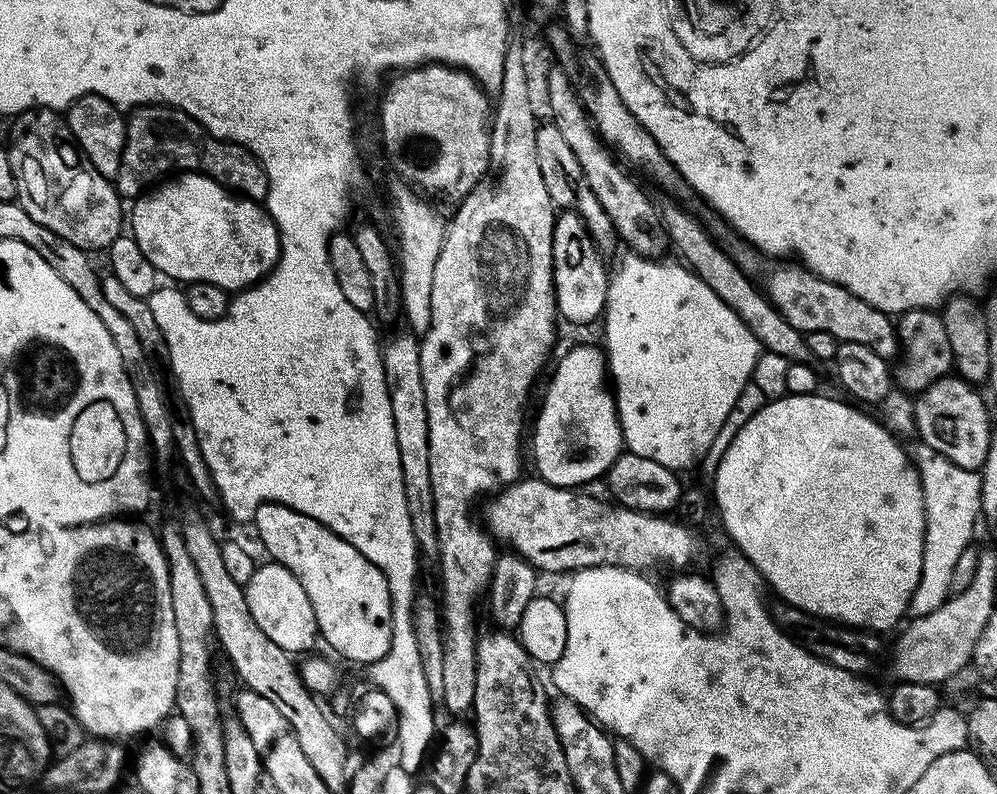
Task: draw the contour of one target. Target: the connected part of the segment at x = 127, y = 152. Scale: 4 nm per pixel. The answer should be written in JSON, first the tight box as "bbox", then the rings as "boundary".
{"bbox":[114,105,268,202],"boundary":[[[137,105],[133,109],[126,120],[127,140],[124,143],[122,163],[114,181],[120,198],[126,198],[128,202],[135,201],[154,182],[152,180],[160,170],[166,172],[179,165],[182,170],[200,171],[253,201],[262,202],[267,199],[268,175],[265,174],[263,164],[247,148],[207,135],[192,116],[172,105]]]}

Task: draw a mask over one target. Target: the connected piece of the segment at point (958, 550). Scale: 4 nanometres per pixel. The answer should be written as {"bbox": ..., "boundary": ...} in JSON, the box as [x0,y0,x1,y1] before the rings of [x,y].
{"bbox":[910,442,981,617],"boundary":[[[923,442],[916,443],[912,449],[912,460],[920,475],[923,487],[924,504],[924,538],[922,556],[922,574],[918,586],[912,595],[910,612],[913,617],[930,614],[945,603],[950,593],[952,569],[957,559],[971,540],[976,522],[980,520],[981,478],[979,471],[966,470],[950,462],[944,455],[938,454]]]}

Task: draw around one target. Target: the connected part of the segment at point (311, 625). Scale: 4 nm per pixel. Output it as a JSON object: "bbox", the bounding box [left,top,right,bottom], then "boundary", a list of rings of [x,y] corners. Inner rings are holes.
{"bbox":[243,562,318,654],"boundary":[[[275,562],[261,563],[250,582],[243,585],[246,606],[250,606],[250,614],[254,622],[258,622],[262,634],[270,638],[277,646],[282,646],[289,654],[307,653],[307,648],[318,644],[318,629],[314,618],[314,606],[310,606],[310,598],[306,598],[306,590],[302,590],[302,582],[294,578],[290,570]]]}

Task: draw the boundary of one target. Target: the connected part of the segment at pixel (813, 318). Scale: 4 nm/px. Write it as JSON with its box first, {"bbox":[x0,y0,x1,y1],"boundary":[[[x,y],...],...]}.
{"bbox":[762,262,898,361],"boundary":[[[799,262],[773,264],[776,265],[764,272],[762,291],[780,311],[780,316],[786,318],[790,326],[794,326],[794,330],[803,333],[826,330],[826,334],[835,340],[861,343],[874,349],[886,361],[891,361],[897,355],[898,328],[889,313],[870,306],[850,290],[814,275]]]}

